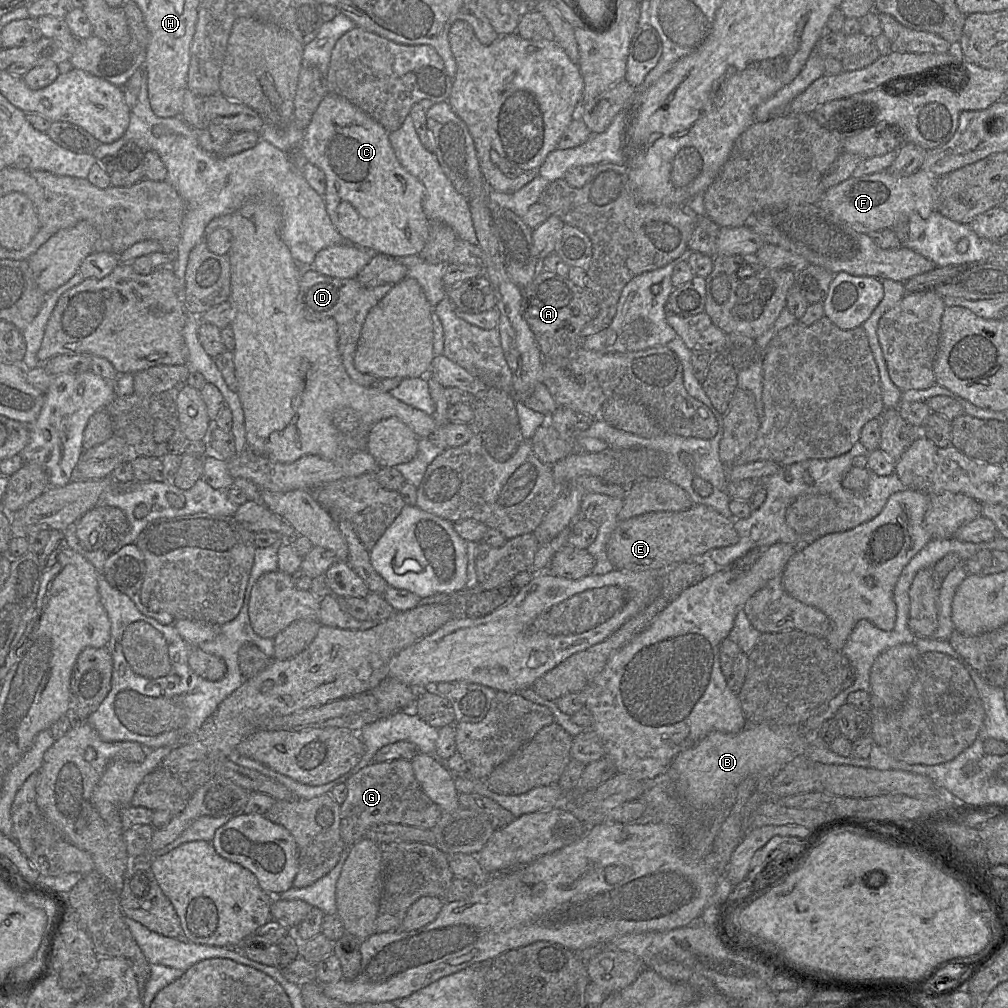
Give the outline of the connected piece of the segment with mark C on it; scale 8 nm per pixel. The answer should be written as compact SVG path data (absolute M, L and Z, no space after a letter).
M327 93L305 129L300 153L304 161L325 174L326 191L323 198L326 210L347 243L392 258L419 254L429 233L429 219L423 211L425 187L399 163L390 144L389 133L381 124L346 98Z

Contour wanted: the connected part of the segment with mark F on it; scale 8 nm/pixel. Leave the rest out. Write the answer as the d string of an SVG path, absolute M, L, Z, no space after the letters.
M921 169L908 176L896 176L890 171L877 172L847 180L826 189L817 203L823 210L846 222L855 231L873 234L881 229L892 229L902 216L918 213L927 218L937 211L938 177Z

